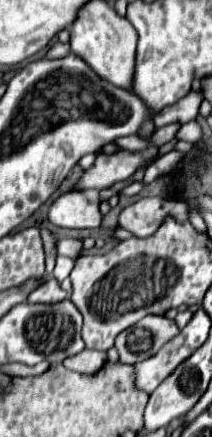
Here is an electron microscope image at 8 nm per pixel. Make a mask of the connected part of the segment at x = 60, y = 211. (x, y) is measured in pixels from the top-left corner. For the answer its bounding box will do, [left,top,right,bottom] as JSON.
[47,188,99,228]

